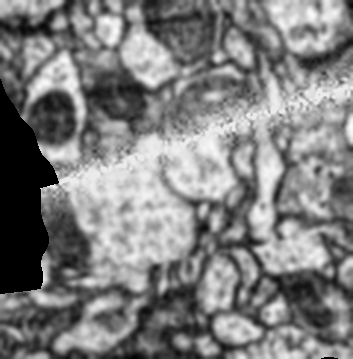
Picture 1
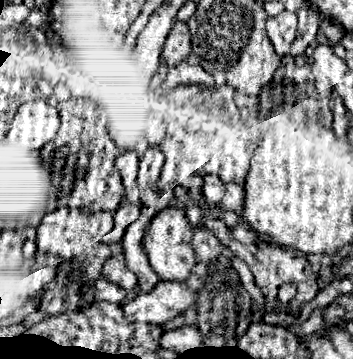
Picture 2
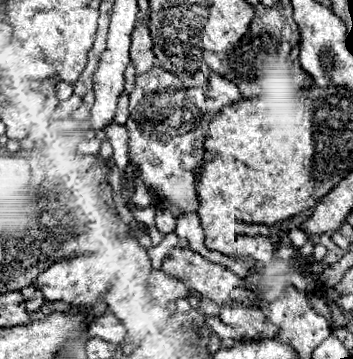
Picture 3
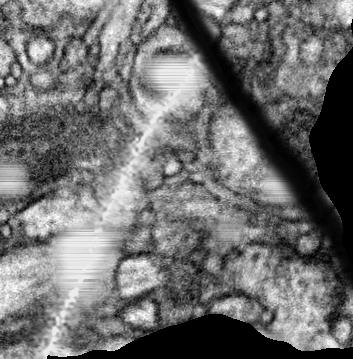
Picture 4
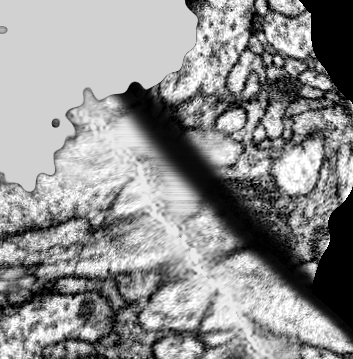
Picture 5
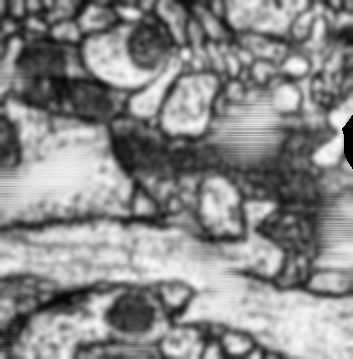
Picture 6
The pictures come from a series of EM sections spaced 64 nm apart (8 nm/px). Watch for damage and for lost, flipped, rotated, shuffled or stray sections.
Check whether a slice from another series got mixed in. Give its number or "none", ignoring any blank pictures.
none

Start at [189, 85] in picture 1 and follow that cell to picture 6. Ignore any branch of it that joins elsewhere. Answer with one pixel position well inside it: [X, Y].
[185, 112]

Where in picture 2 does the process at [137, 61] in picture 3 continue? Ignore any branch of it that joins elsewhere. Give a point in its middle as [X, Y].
[177, 45]

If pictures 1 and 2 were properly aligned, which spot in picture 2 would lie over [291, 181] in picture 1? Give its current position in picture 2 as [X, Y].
[105, 176]

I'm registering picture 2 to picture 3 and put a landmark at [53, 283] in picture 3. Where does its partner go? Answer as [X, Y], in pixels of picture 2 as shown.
[54, 226]

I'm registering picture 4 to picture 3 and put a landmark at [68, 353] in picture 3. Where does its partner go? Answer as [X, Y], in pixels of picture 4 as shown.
[36, 297]

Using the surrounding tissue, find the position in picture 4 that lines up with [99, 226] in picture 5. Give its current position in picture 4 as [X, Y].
[233, 182]

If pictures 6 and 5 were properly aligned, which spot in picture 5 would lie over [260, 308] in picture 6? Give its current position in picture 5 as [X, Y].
[274, 285]

